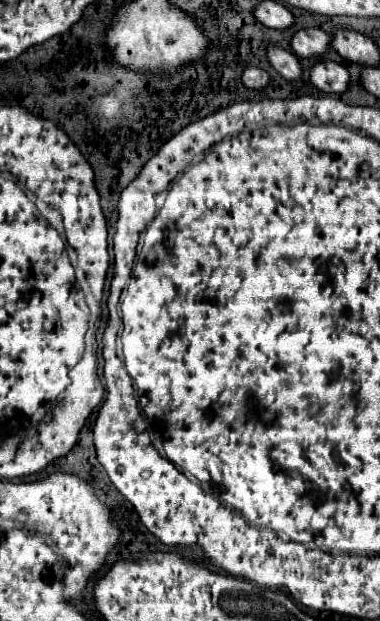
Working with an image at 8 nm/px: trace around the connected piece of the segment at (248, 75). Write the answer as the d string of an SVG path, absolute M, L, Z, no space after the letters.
M247 68L243 72L243 84L251 90L263 90L273 82L273 78L269 76L269 72L261 70L261 68Z

